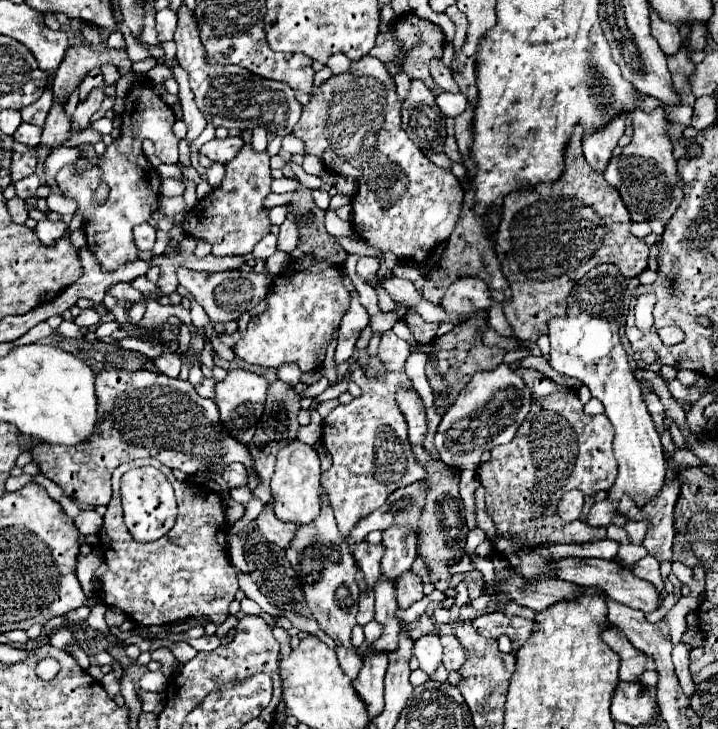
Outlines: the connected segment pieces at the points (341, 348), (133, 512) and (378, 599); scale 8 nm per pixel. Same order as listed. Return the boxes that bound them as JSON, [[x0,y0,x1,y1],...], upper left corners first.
[[335,275,369,363],[121,467,177,543],[373,575,399,651]]

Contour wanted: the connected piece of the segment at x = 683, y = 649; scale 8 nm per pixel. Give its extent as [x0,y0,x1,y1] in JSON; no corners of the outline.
[671,643,695,697]

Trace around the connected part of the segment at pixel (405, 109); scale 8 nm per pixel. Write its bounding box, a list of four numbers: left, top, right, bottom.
[401,79,445,139]

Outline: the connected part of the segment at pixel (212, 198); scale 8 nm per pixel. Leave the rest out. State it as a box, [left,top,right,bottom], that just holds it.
[183,129,271,255]

